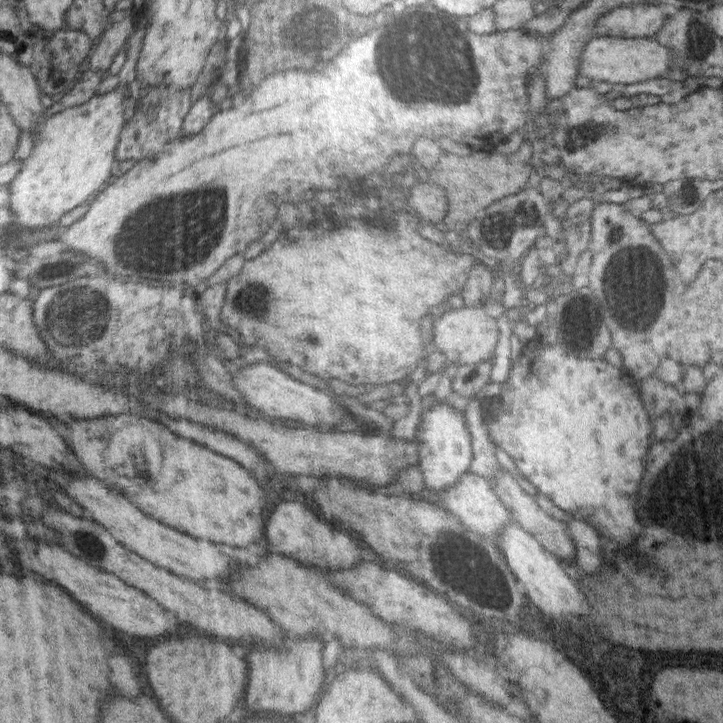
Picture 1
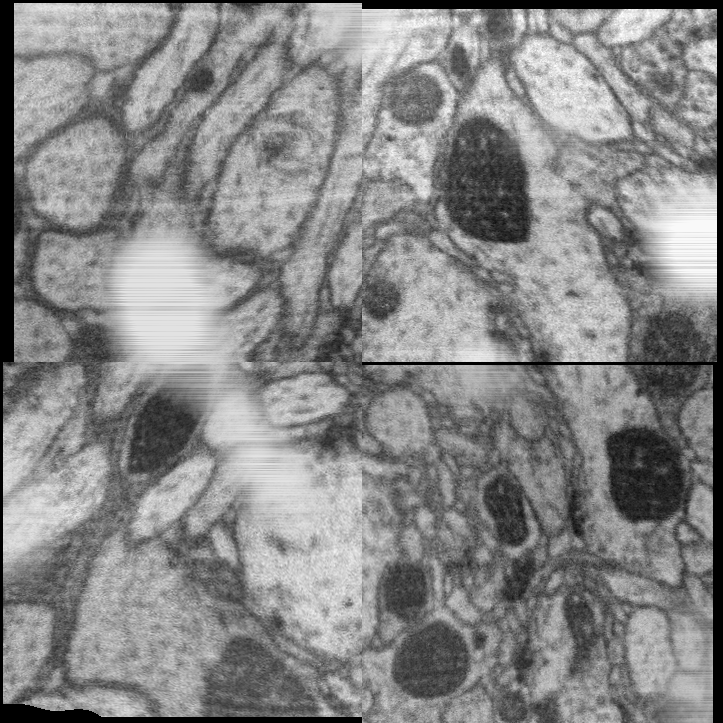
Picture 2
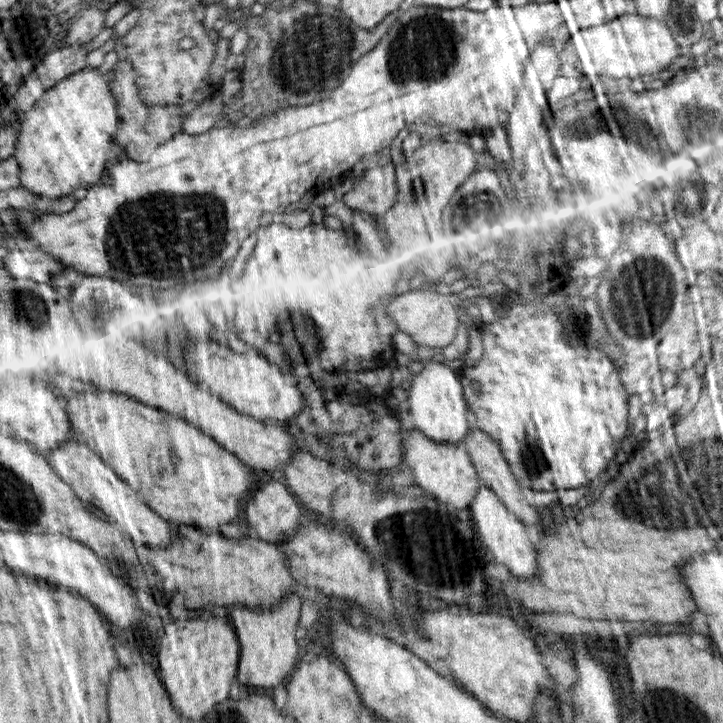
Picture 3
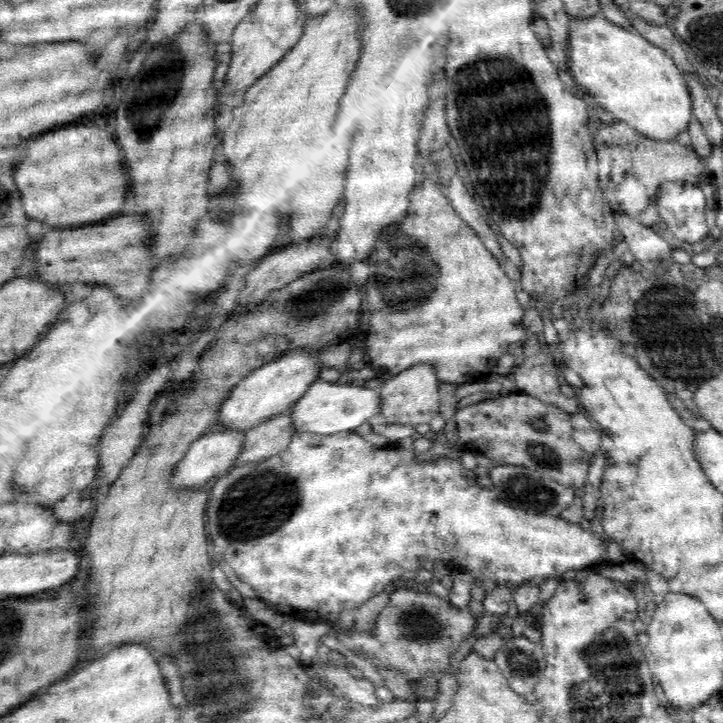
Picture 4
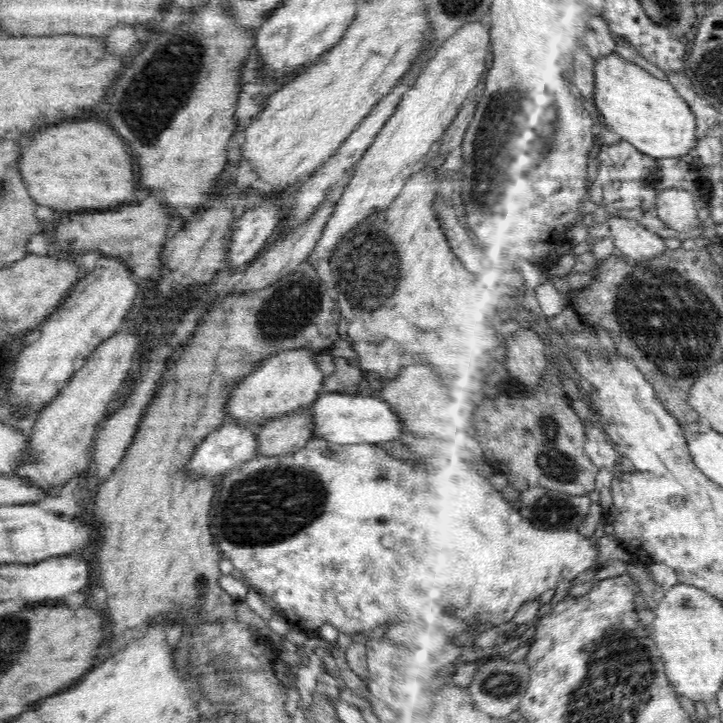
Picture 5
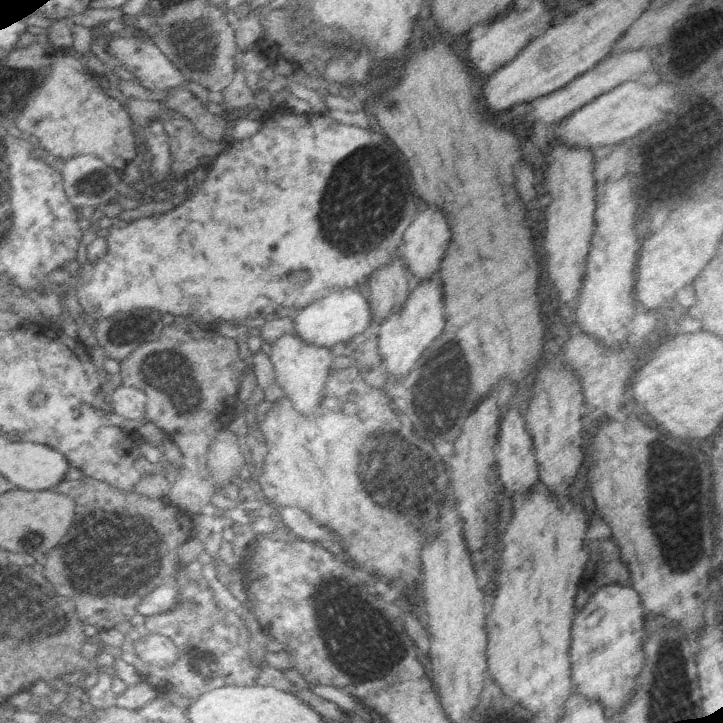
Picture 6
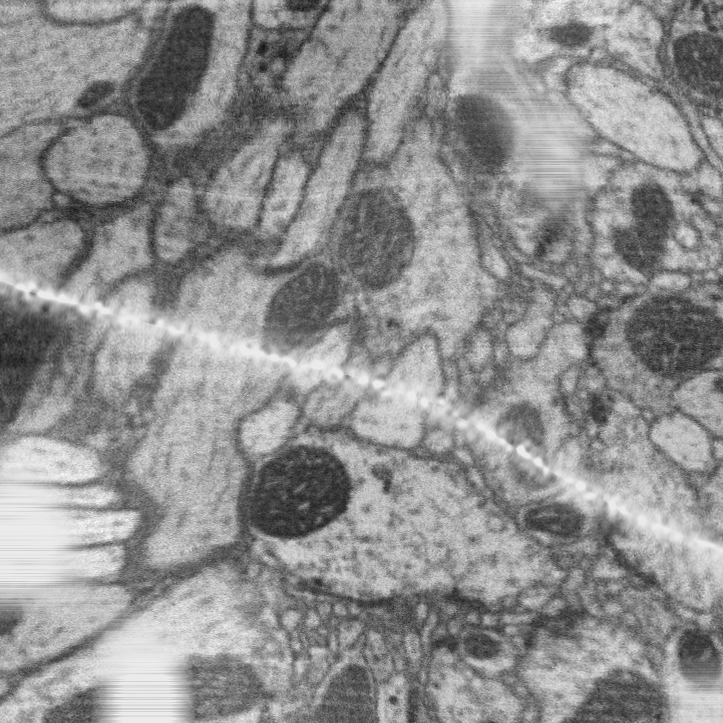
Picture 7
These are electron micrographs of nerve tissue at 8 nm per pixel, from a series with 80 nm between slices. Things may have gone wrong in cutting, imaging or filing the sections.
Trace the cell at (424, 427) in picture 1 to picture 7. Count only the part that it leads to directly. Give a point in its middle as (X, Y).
(392, 423)

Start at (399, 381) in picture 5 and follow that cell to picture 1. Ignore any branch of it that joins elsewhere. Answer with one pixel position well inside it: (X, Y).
(468, 333)

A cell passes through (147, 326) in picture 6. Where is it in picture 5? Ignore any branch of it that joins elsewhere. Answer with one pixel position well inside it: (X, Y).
(550, 510)

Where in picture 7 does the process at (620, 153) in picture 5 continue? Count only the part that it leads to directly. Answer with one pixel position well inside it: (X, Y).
(634, 235)

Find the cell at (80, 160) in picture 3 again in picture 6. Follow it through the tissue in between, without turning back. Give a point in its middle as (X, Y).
(258, 721)

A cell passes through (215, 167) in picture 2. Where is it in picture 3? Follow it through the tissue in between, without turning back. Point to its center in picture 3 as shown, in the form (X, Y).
(89, 476)

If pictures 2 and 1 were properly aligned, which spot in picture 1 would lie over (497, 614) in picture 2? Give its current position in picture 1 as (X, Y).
(593, 219)

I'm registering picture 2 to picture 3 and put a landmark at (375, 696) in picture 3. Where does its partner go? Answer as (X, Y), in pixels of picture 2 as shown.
(32, 377)

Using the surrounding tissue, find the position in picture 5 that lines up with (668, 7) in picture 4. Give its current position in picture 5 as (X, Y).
(675, 42)

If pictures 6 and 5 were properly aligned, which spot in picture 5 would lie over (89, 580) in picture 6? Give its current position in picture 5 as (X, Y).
(697, 302)

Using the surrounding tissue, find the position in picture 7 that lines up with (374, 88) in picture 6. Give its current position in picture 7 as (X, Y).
(231, 577)

